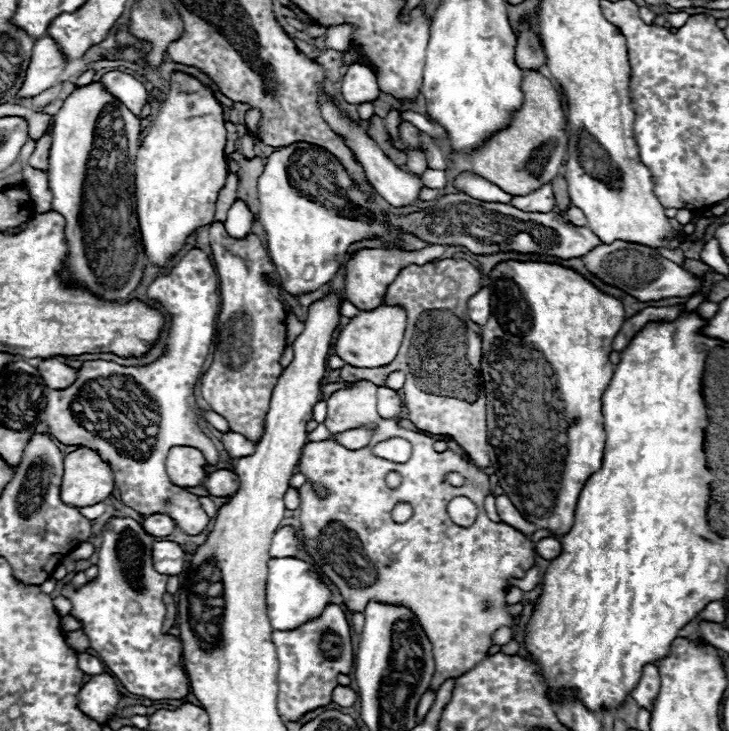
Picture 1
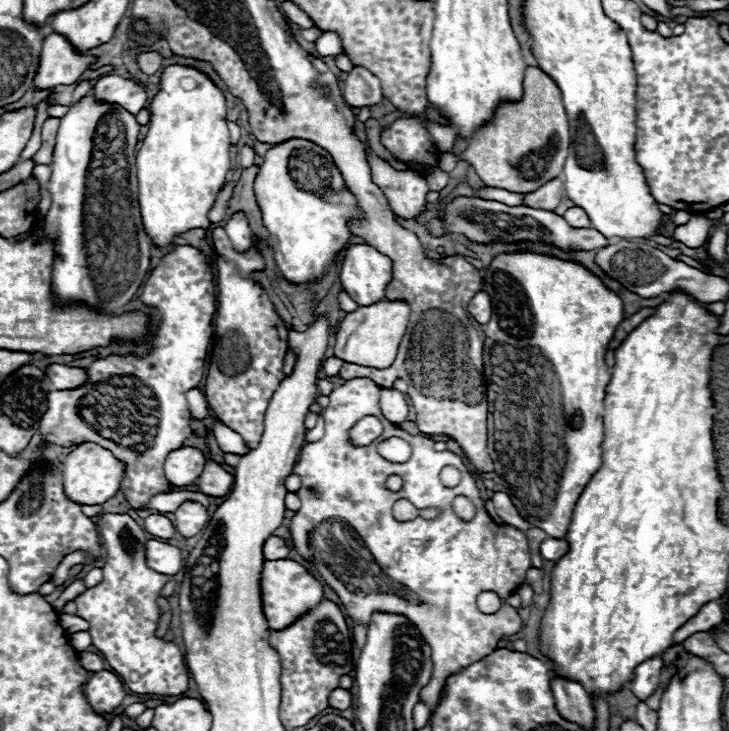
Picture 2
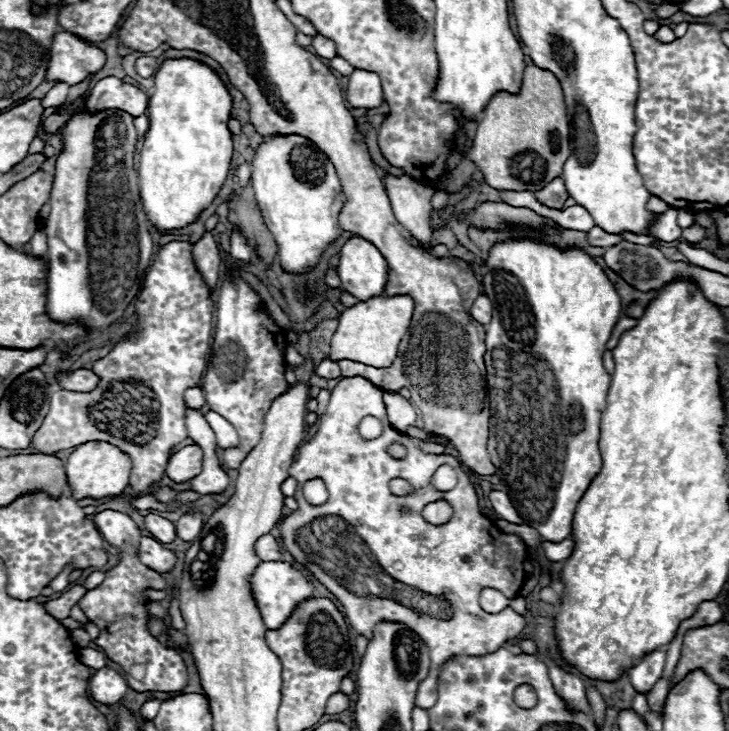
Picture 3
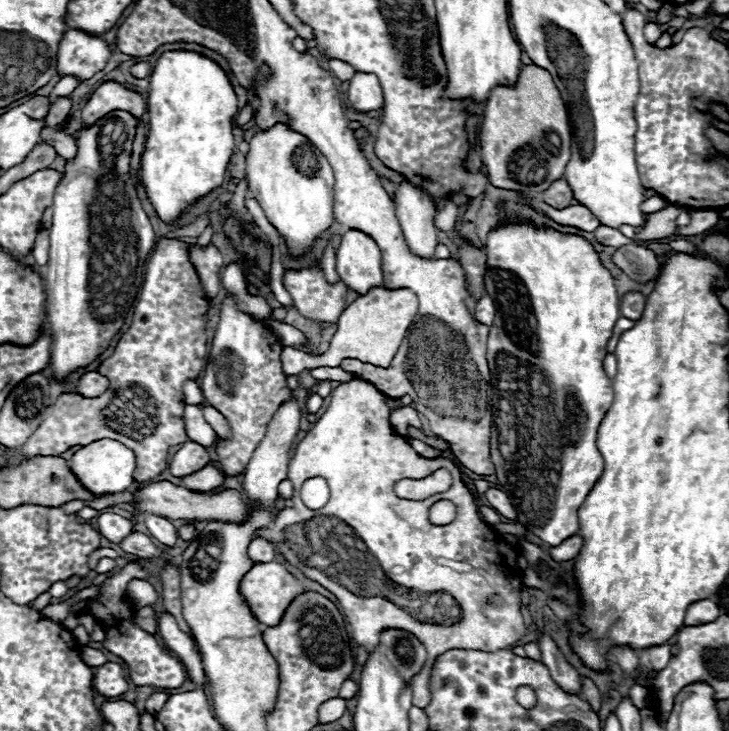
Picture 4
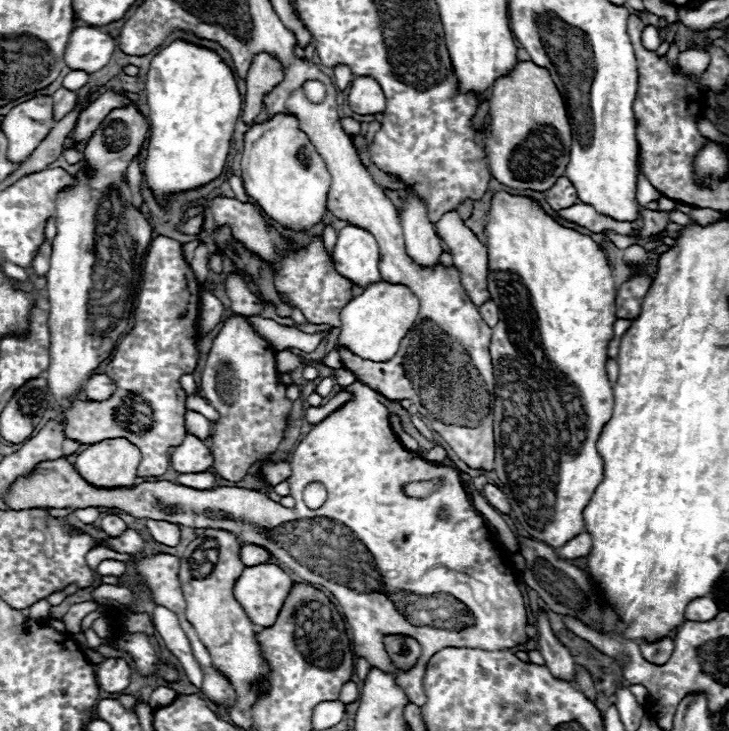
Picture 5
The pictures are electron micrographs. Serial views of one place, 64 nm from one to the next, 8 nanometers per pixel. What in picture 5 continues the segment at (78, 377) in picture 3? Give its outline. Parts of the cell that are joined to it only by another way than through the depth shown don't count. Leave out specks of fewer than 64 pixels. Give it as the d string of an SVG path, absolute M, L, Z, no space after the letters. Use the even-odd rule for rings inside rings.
M94 374L84 384L84 394L90 400L106 400L114 390L116 390L116 384L106 374Z

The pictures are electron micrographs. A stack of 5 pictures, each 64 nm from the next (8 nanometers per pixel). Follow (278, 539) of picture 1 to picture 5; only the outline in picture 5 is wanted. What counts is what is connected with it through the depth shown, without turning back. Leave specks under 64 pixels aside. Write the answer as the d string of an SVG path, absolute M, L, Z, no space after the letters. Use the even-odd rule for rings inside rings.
M246 544L242 548L242 562L246 566L256 566L256 564L264 564L270 560L270 552L262 546L256 546L256 544Z

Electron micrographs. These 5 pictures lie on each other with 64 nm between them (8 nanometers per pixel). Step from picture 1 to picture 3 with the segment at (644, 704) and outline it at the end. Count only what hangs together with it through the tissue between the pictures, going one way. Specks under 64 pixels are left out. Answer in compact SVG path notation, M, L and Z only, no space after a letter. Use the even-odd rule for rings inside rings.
M656 650L648 656L642 658L642 662L638 666L634 666L628 676L630 676L630 684L634 686L636 692L640 694L648 694L652 690L652 686L658 682L662 668L664 668L664 652Z

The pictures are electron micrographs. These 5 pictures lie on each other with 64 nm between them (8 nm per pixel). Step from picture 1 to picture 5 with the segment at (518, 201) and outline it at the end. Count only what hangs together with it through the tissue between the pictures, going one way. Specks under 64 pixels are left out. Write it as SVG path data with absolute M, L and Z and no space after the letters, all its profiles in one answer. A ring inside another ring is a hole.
M560 178L556 180L556 184L546 192L546 202L554 208L554 210L562 210L562 208L568 208L572 204L576 204L578 196L576 196L576 190L572 186L572 182L568 178Z

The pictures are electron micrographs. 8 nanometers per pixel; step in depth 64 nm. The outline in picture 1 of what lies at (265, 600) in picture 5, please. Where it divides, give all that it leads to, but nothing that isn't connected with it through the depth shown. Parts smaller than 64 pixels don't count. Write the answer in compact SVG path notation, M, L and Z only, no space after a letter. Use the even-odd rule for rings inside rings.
M270 558L268 582L266 582L266 604L268 618L274 630L292 630L308 620L318 618L328 604L332 604L332 592L318 576L316 568L298 558Z

